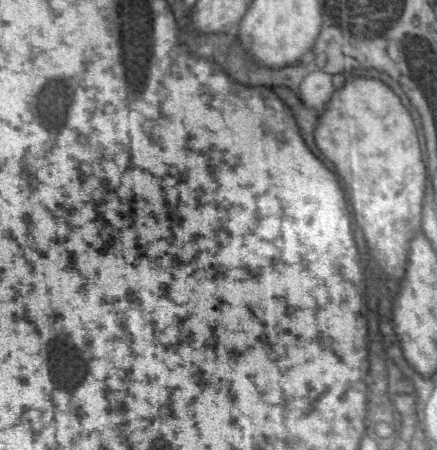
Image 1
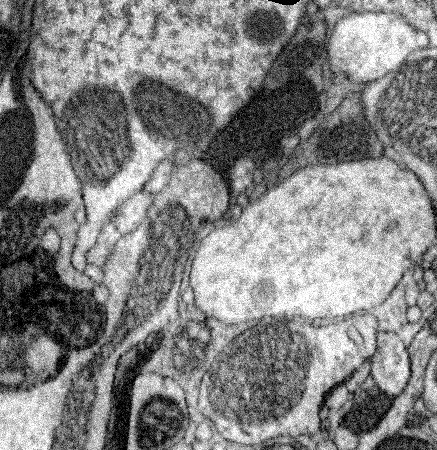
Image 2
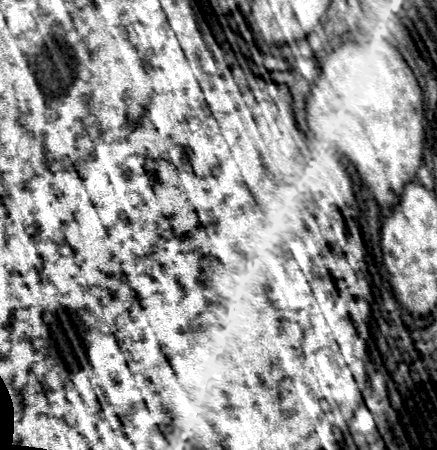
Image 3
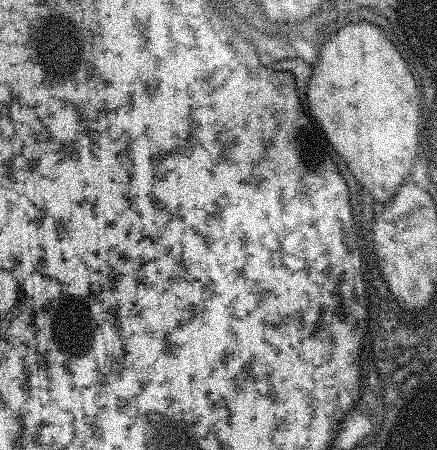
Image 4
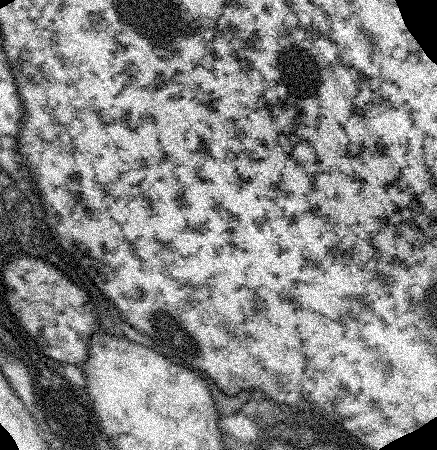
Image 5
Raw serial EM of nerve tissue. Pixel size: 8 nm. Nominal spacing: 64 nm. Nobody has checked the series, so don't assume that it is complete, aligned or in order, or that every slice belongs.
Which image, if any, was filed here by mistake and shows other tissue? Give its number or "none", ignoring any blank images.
2

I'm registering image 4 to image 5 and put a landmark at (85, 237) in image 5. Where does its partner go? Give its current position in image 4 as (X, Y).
(341, 280)

